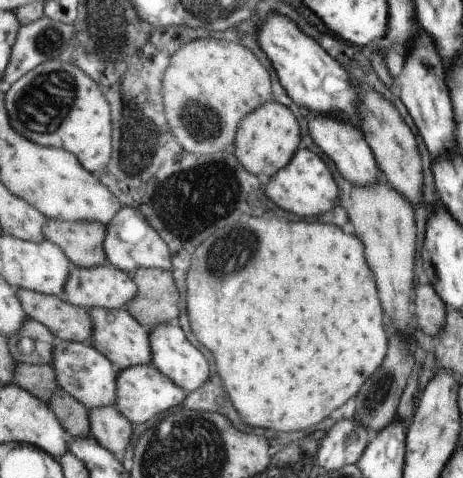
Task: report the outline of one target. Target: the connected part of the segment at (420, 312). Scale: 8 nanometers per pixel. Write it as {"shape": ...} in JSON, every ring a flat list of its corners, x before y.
{"shape":[[421,281,416,293,417,324,426,338,434,338,443,329,443,303,437,297,435,289]]}

